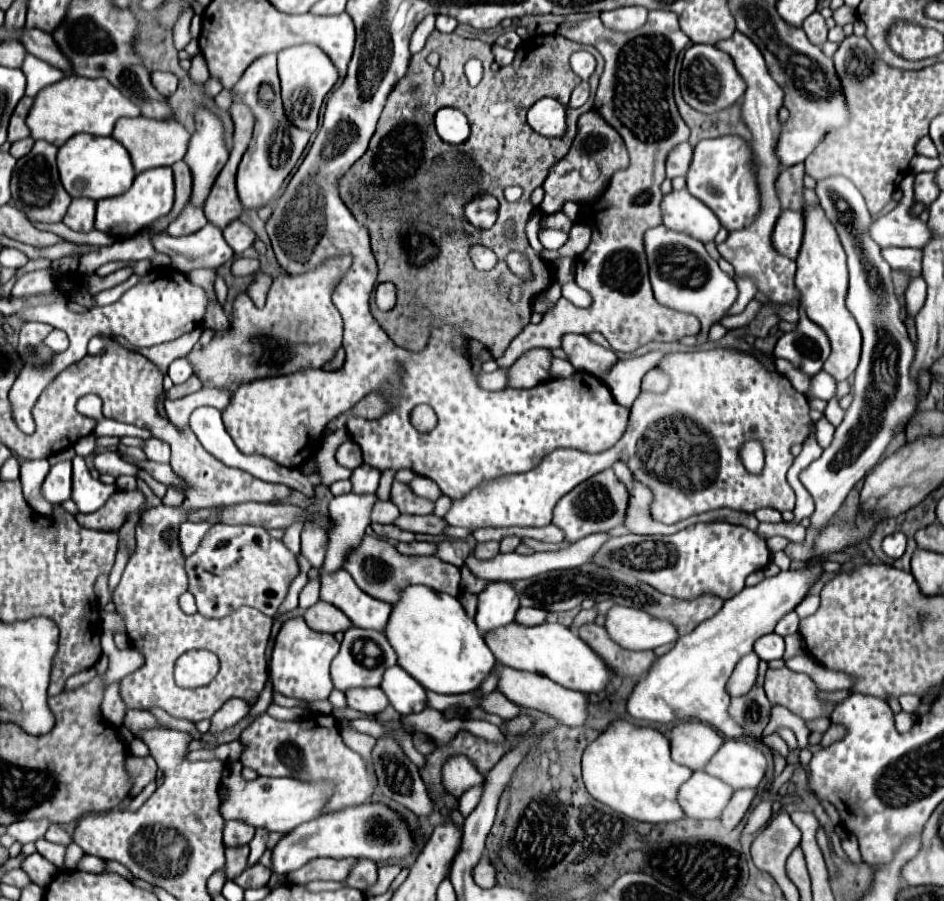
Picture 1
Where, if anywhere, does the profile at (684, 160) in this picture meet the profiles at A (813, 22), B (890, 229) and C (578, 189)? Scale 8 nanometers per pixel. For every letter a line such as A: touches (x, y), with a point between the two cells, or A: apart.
A: apart
B: apart
C: apart

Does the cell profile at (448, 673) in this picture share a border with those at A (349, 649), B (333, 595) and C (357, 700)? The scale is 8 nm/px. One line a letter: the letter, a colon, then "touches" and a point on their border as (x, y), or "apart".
A: touches (391, 646)
B: touches (389, 618)
C: apart

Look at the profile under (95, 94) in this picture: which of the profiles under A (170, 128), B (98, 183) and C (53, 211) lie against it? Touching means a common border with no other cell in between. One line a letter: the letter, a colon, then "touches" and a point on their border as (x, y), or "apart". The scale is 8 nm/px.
A: touches (122, 118)
B: touches (83, 132)
C: touches (48, 141)

